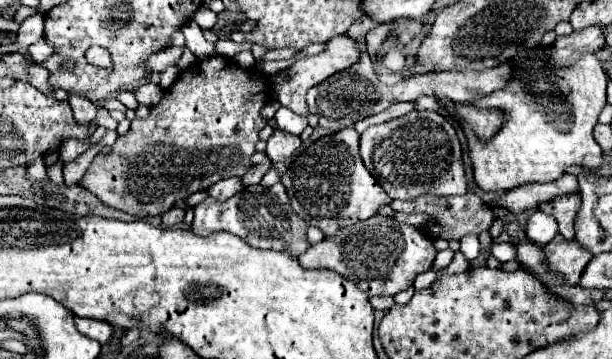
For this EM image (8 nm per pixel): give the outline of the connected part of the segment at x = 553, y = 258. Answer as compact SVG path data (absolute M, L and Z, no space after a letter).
M560 234L544 246L544 254L550 270L564 278L568 284L578 284L584 268L592 260L592 252L584 252L576 240L564 240Z

